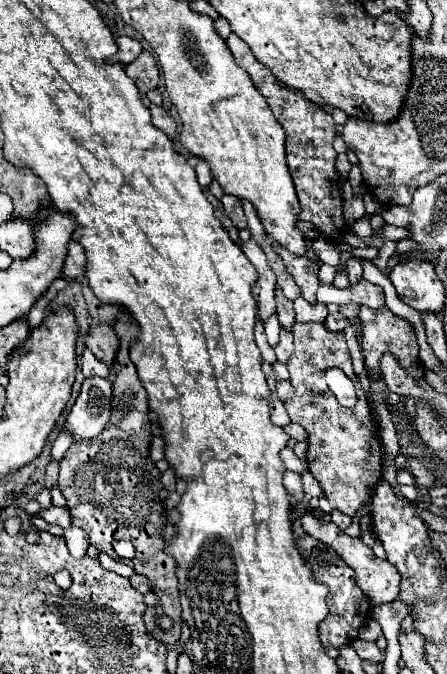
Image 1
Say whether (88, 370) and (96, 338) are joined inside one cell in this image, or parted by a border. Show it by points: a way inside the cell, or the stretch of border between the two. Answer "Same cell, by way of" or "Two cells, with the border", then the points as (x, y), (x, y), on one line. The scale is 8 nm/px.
Two cells, with the border (86, 347), (101, 362), (105, 362), (110, 367)

